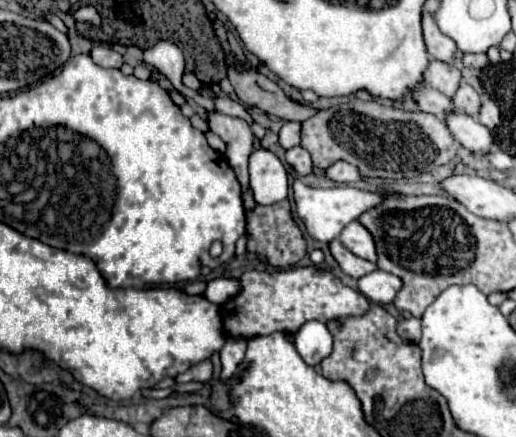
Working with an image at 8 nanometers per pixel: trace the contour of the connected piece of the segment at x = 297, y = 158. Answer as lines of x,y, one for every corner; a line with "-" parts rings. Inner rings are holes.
292,147
286,151
286,161
288,165
298,173
298,175
310,175
312,173
312,161
310,161
310,153
302,147

